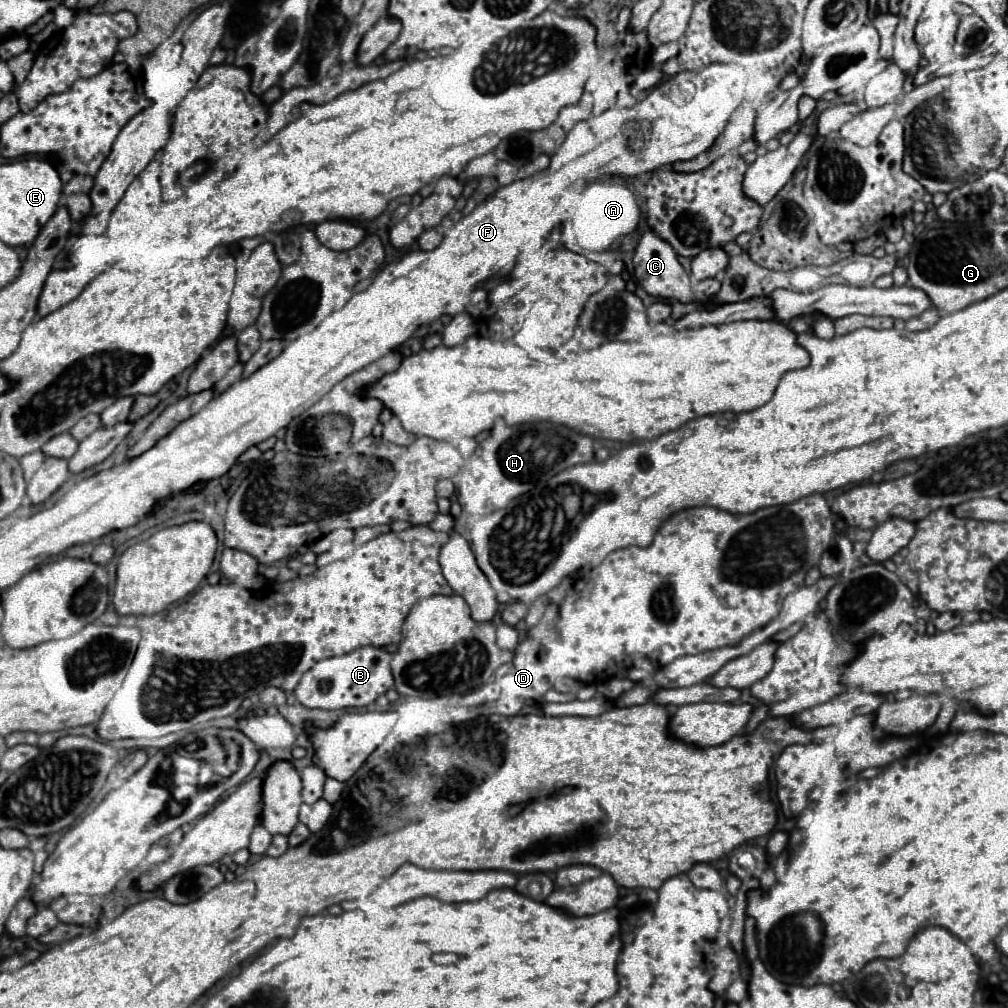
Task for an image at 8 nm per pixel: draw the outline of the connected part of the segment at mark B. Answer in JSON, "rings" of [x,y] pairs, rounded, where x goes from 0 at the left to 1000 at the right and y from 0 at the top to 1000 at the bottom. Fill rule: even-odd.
{"rings":[[[358,642],[338,652],[326,652],[301,670],[293,684],[293,691],[307,703],[342,703],[342,701],[364,701],[376,689],[382,689],[390,682],[388,670],[388,648],[380,642]]]}

